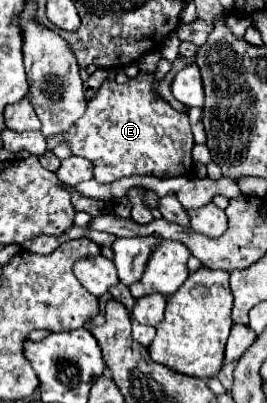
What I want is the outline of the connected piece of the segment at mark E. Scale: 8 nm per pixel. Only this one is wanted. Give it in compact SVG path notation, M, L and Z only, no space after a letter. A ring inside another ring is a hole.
M139 73L137 77L129 79L125 85L119 85L115 81L105 81L93 99L87 103L85 115L71 125L67 131L57 133L47 137L47 149L53 151L57 145L69 145L71 153L77 157L89 159L93 167L93 175L97 183L113 183L123 177L133 177L133 175L151 175L159 179L169 179L169 177L183 177L193 171L193 131L189 123L189 113L187 111L177 111L173 109L161 95L155 93L155 73Z

